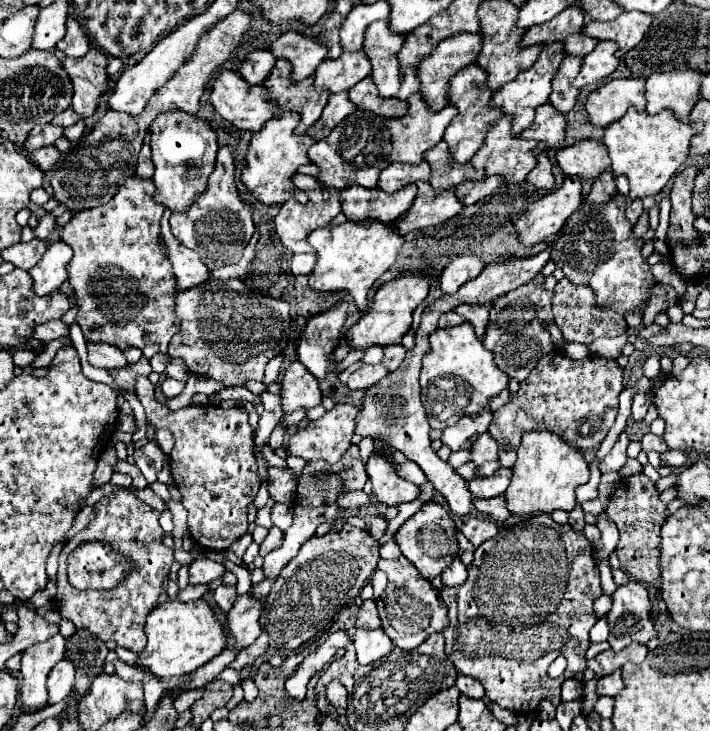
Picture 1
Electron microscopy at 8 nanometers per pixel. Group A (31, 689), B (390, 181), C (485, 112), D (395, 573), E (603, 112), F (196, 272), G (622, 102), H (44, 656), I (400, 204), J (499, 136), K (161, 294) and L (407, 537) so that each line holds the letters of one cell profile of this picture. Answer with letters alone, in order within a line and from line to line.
A H
B
C
D
E G
F
I
J
K
L

